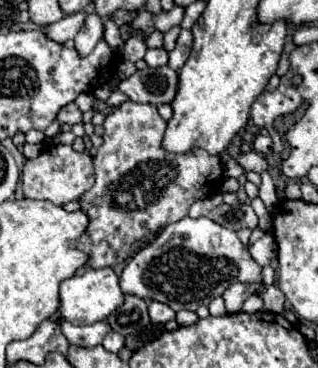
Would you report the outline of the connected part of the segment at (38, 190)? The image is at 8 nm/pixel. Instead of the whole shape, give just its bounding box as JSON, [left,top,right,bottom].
[22,146,94,206]

